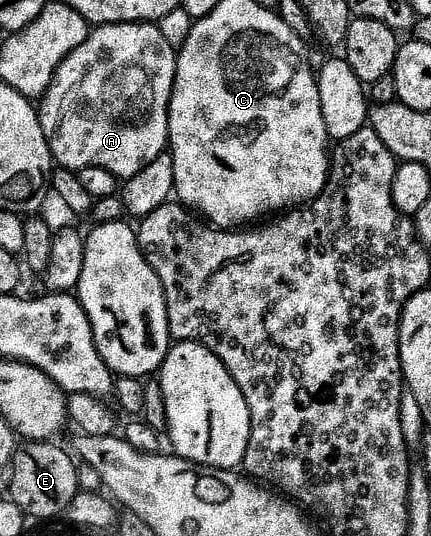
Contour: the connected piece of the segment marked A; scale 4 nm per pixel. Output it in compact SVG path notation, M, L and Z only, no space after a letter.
M155 22L138 24L101 24L87 41L67 56L55 83L41 100L41 112L55 119L55 137L51 152L59 168L79 172L83 168L104 168L120 178L136 176L168 147L169 106L175 85L176 45L167 41Z

